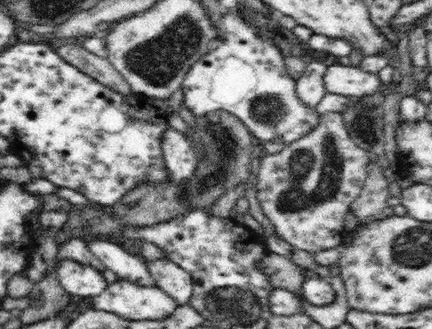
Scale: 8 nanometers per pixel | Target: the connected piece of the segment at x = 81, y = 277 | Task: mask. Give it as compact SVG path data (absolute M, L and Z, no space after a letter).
M66 258L59 260L54 274L63 290L73 296L99 296L108 285L102 271Z

